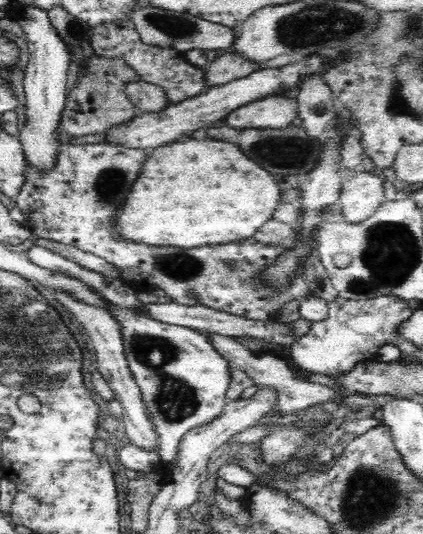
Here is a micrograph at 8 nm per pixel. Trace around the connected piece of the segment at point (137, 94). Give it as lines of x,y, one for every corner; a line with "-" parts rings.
130,81
124,85
124,92
130,101
143,112
156,113
170,105
164,88
140,81

